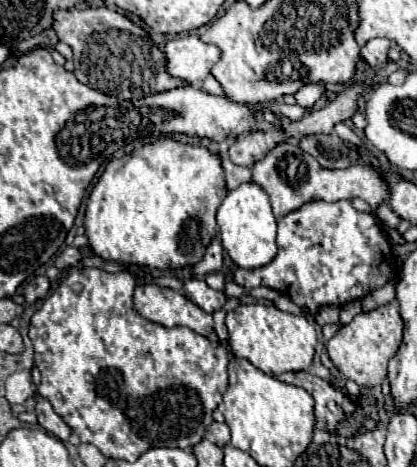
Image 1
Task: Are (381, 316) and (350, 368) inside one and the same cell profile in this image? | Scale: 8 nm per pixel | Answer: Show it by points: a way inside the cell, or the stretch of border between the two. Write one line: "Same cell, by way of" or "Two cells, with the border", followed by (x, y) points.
Same cell, by way of (358, 340)

